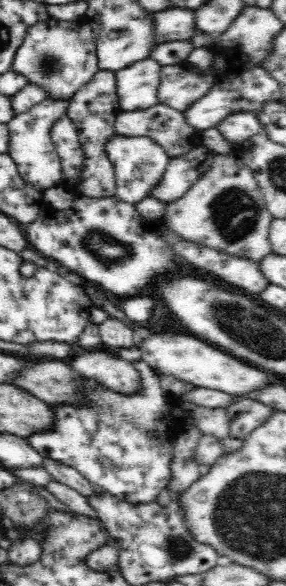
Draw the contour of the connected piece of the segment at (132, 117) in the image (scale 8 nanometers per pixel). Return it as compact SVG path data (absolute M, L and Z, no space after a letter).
M160 103L152 108L146 108L146 110L120 111L120 114L114 119L113 125L116 133L122 136L150 137L171 157L183 155L186 151L202 145L201 132L188 124L183 113Z

